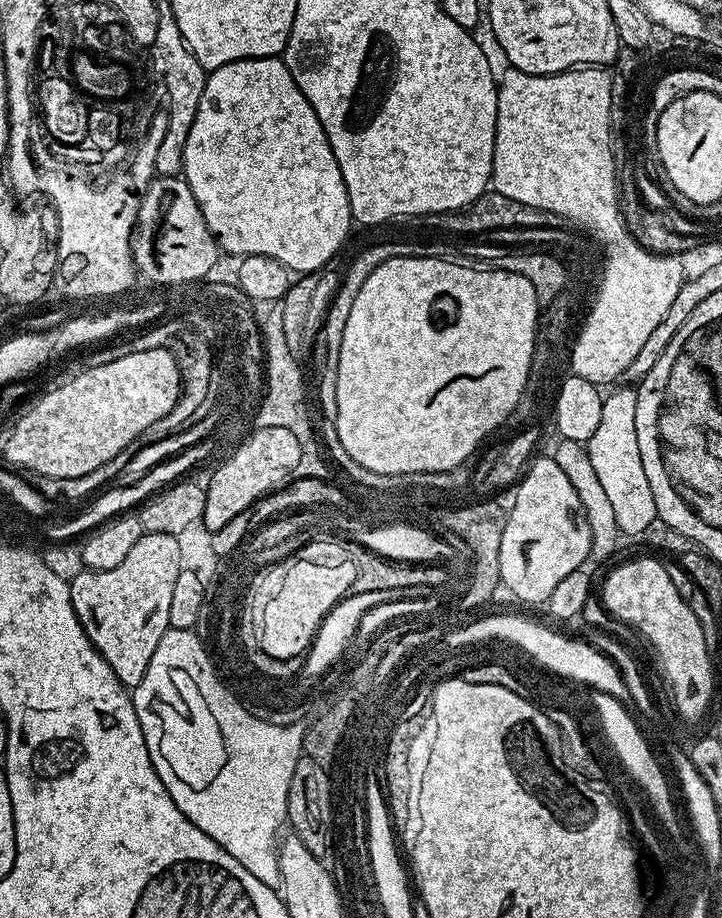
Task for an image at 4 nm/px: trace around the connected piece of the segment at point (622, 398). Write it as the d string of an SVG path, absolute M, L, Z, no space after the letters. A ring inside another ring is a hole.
M633 387L607 393L604 396L601 421L586 442L590 462L614 509L619 533L625 537L642 536L650 522L658 518L650 482L647 481L638 449L637 427L634 423L636 413L637 394Z

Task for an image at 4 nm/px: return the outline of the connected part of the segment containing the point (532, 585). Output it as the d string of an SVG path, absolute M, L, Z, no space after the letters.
M551 455L539 456L529 463L510 500L512 509L502 530L500 583L518 599L543 605L566 574L585 567L584 559L593 555L593 540L578 491Z

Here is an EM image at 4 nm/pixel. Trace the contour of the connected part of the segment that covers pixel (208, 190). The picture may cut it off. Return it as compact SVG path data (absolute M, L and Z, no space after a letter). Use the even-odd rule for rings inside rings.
M257 56L250 60L235 60L220 68L211 69L207 73L202 98L198 102L198 114L194 118L194 126L190 126L190 134L186 138L182 179L188 183L198 206L202 210L202 218L206 218L206 226L210 226L216 243L225 253L235 258L246 256L265 256L282 262L293 274L316 272L319 268L331 265L332 255L344 244L348 231L354 228L350 198L346 194L346 182L342 182L342 170L338 170L338 158L334 158L334 150L326 138L326 130L322 130L322 122L318 122L318 114L310 106L310 102L298 90L290 70L283 59L275 56Z

